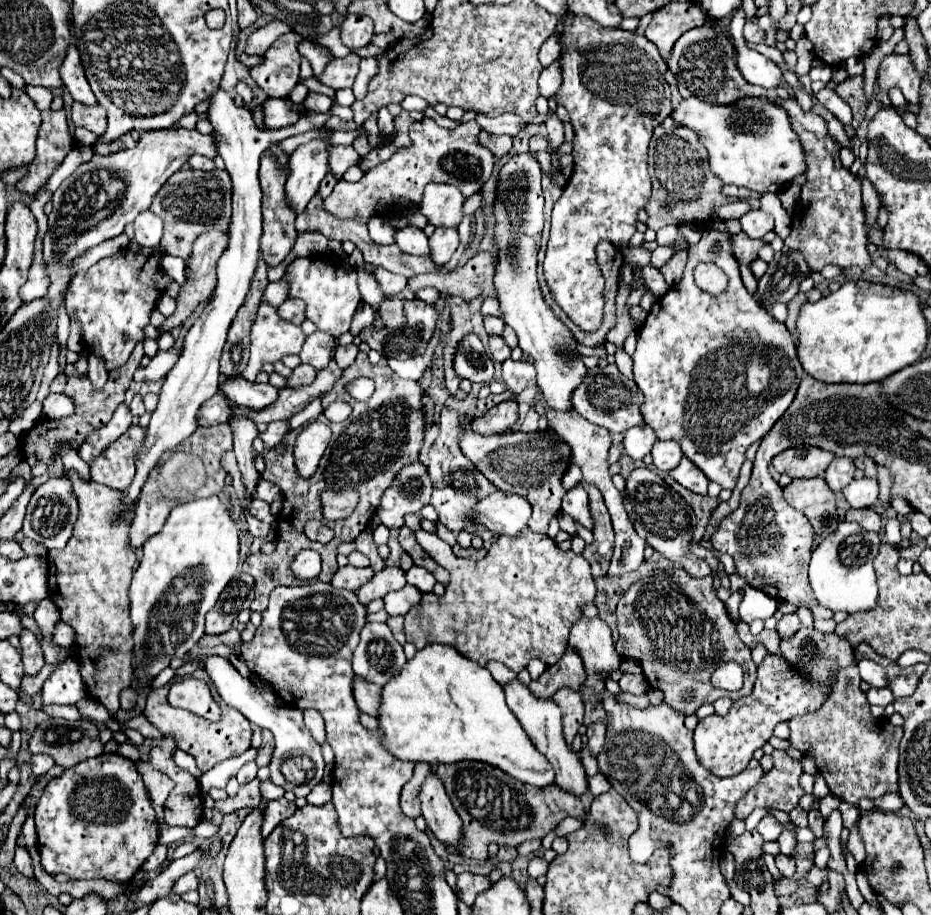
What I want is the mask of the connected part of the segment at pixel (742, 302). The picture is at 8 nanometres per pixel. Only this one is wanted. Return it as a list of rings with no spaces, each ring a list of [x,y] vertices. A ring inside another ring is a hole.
[[[705,230],[703,238],[695,246],[689,246],[689,262],[681,282],[669,288],[669,292],[653,304],[637,336],[633,374],[645,396],[645,424],[655,430],[659,440],[679,442],[683,454],[699,470],[703,470],[711,482],[717,482],[723,490],[733,490],[739,468],[745,462],[747,446],[761,440],[763,434],[767,434],[767,430],[771,430],[771,426],[783,416],[797,394],[801,378],[805,376],[795,356],[795,342],[795,334],[791,334],[785,324],[769,316],[745,290],[739,276],[739,264],[731,248],[731,234]],[[713,242],[721,244],[719,252],[709,250]],[[699,262],[713,262],[727,274],[729,286],[725,292],[715,296],[695,284],[693,268]]]

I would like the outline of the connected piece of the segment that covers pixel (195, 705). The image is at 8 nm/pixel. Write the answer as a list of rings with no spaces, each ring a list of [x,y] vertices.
[[[185,678],[181,682],[171,684],[169,690],[169,704],[171,706],[179,706],[185,708],[197,716],[203,716],[211,722],[221,718],[221,708],[219,704],[211,698],[209,686],[203,680],[195,680],[195,678]]]

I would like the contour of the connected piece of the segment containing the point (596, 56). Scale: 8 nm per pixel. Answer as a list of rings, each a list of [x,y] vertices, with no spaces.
[[[571,14],[571,18],[567,18],[567,22],[563,22],[563,54],[561,54],[561,64],[563,64],[563,84],[559,88],[559,92],[555,94],[557,104],[565,106],[569,110],[571,116],[571,124],[575,130],[575,138],[573,138],[573,174],[569,178],[569,182],[563,188],[561,198],[555,202],[553,206],[553,214],[551,214],[551,234],[549,234],[549,244],[547,244],[547,252],[545,252],[545,260],[543,260],[543,268],[545,268],[545,280],[551,288],[551,294],[555,298],[555,302],[563,308],[563,312],[581,328],[581,330],[597,330],[601,326],[601,318],[603,318],[603,274],[601,270],[593,270],[593,248],[601,242],[607,240],[615,246],[627,244],[631,240],[631,236],[637,232],[637,214],[641,208],[647,206],[649,198],[651,198],[651,178],[647,172],[647,148],[649,148],[649,140],[653,134],[653,128],[663,122],[665,116],[671,114],[671,92],[669,92],[669,84],[665,80],[665,70],[667,64],[663,62],[659,50],[647,42],[645,36],[637,36],[635,32],[627,32],[627,30],[619,30],[619,28],[603,28],[597,22],[591,22],[589,18],[577,18],[577,14]]]

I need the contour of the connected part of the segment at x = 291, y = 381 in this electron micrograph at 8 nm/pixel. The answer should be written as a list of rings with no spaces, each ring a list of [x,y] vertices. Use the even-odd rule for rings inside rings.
[[[299,364],[299,366],[293,370],[293,374],[287,378],[287,386],[291,386],[291,388],[307,386],[307,384],[311,384],[311,382],[315,380],[315,376],[317,376],[317,370],[315,370],[313,366],[309,366],[309,364]]]

